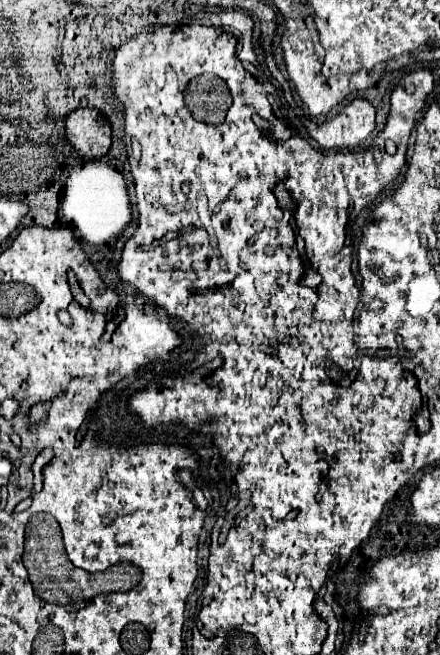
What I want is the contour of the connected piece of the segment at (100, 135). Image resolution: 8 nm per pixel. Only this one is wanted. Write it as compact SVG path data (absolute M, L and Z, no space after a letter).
M76 109L64 119L66 139L82 157L98 159L110 149L110 123L96 109Z

